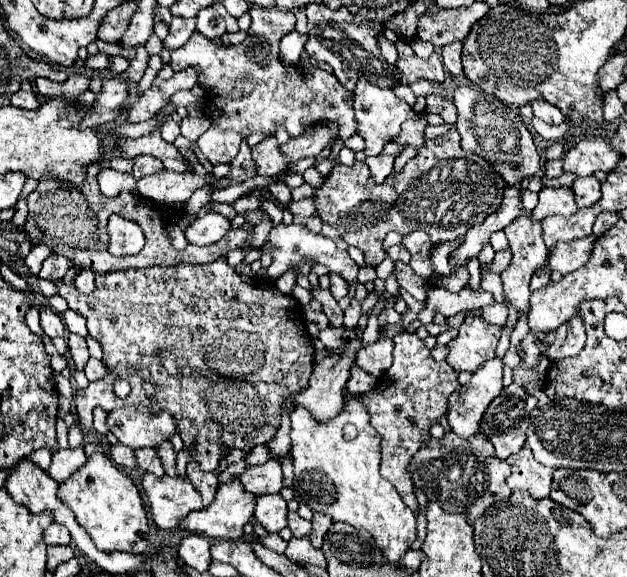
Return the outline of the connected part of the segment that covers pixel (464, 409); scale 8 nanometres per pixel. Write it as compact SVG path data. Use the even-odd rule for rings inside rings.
M493 358L483 368L473 372L469 384L459 386L449 396L447 422L457 436L471 438L479 432L479 422L483 418L483 412L487 410L487 404L491 404L491 400L503 390L501 380L503 360Z

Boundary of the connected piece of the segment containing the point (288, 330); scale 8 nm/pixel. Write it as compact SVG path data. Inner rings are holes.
M219 258L211 264L177 264L177 266L149 266L149 268L141 268L141 270L117 270L117 272L105 272L95 276L95 290L91 294L81 294L75 290L73 284L63 284L61 280L57 282L59 288L59 296L63 296L69 304L71 310L75 310L77 314L81 314L87 320L87 330L89 336L93 336L101 348L103 348L103 364L109 370L107 376L119 376L119 378L127 380L130 384L130 393L124 398L125 406L137 406L143 404L149 410L167 410L171 412L171 416L175 416L175 424L177 424L177 434L183 438L183 446L189 448L193 446L193 462L199 464L199 468L203 472L213 472L219 468L219 460L221 460L221 452L231 452L231 450L243 450L249 452L253 450L257 444L265 444L269 442L279 428L281 422L281 406L283 402L301 392L303 388L307 388L311 370L313 370L313 356L315 356L315 348L313 348L313 340L309 338L307 330L305 330L305 320L303 320L303 310L301 304L293 298L293 296L285 296L285 294L277 294L271 282L261 282L261 280L253 280L253 282L243 282L239 278L239 274L227 264L225 258ZM143 382L151 382L157 384L157 392L155 396L147 396L143 392Z

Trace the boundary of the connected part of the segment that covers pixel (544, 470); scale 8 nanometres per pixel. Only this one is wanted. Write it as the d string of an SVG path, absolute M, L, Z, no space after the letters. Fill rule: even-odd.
M523 446L521 452L517 452L515 456L509 456L507 462L509 462L511 472L513 472L507 478L507 484L513 490L529 490L535 498L549 496L553 470L549 466L539 464L527 446Z

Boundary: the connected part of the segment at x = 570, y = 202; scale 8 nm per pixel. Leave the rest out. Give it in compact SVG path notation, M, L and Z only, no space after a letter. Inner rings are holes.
M543 188L539 192L539 204L531 212L533 220L543 220L553 214L573 216L577 212L571 188Z

